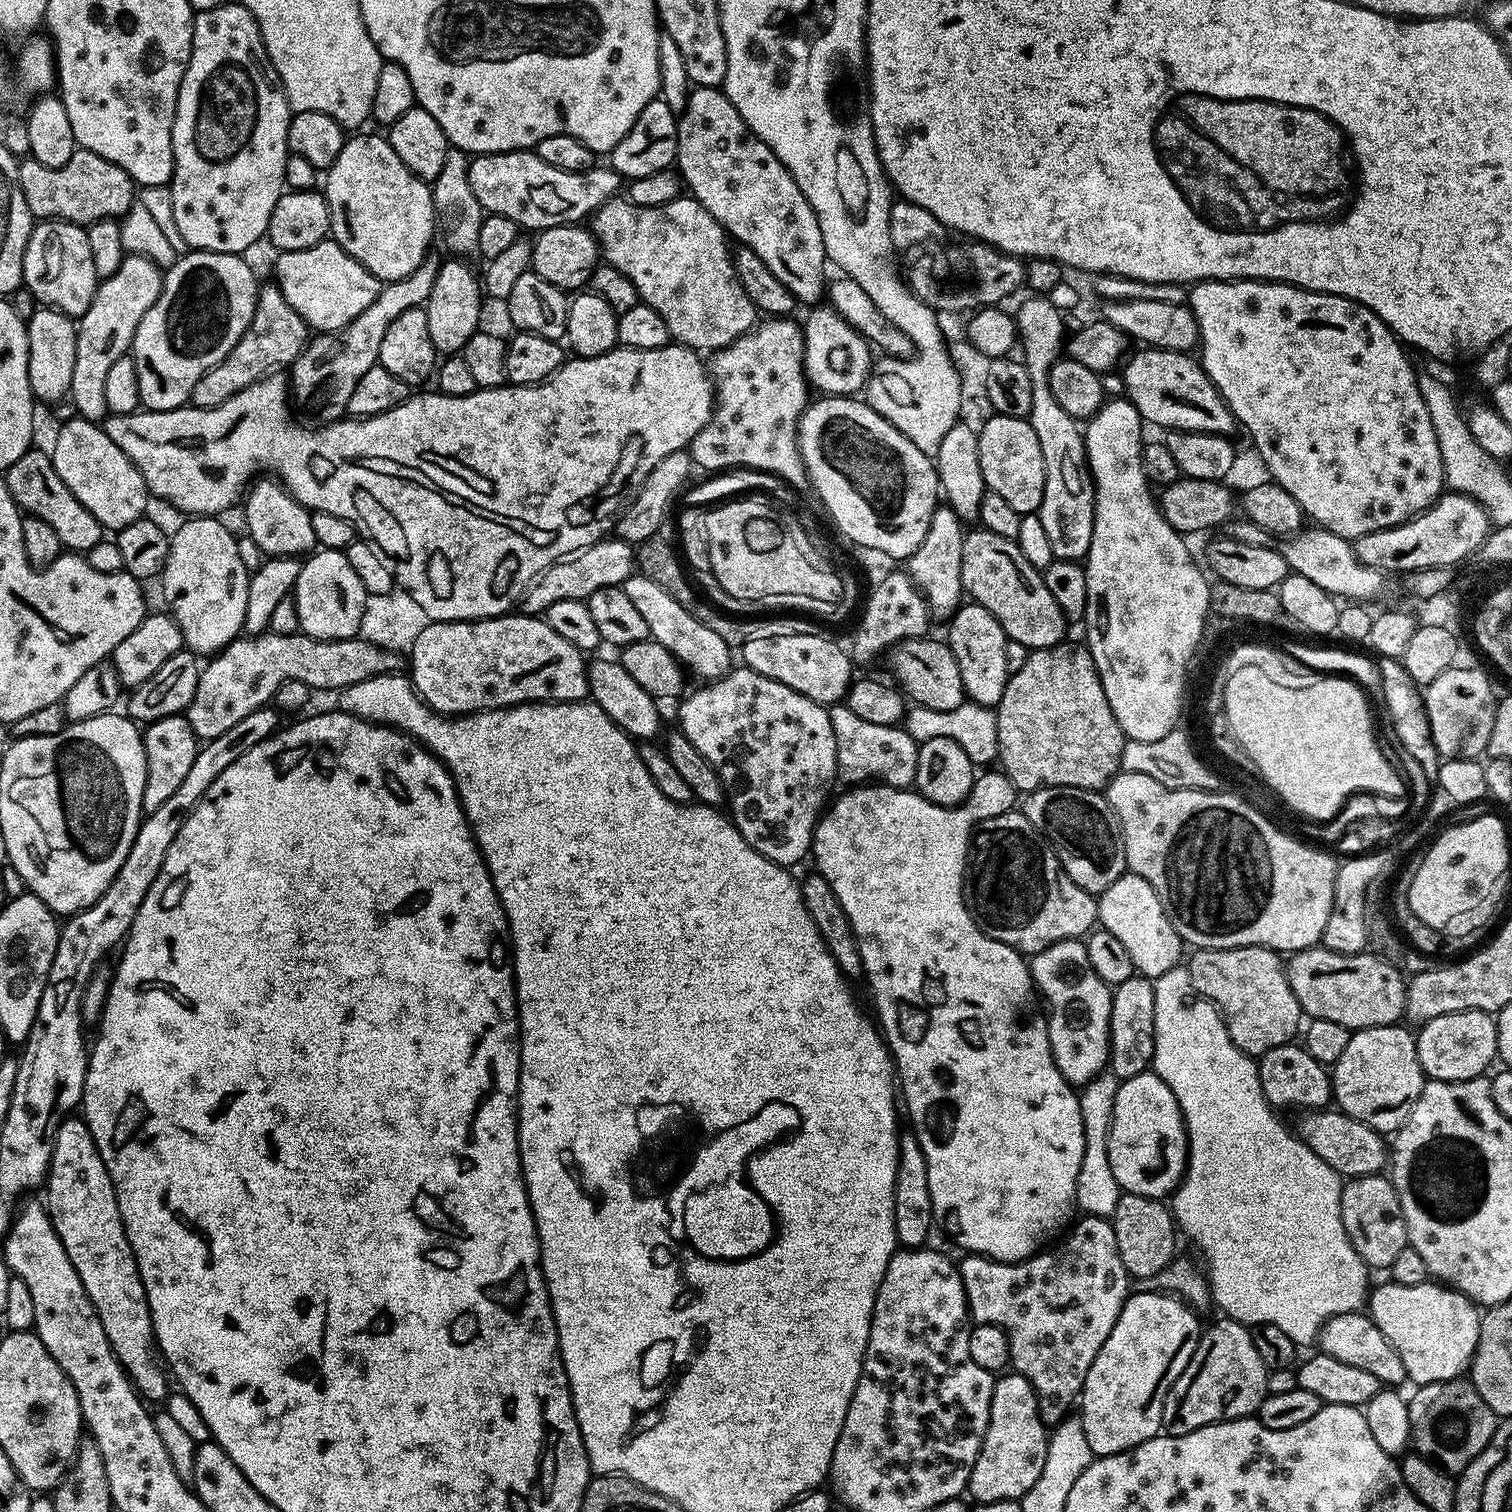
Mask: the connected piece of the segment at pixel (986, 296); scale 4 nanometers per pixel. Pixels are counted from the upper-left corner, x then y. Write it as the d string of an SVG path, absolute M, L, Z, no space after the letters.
M960 238L957 244L948 244L940 253L932 252L929 256L920 256L906 271L906 283L912 289L920 301L926 306L930 306L933 312L943 314L943 312L968 312L982 308L1003 305L1004 299L1011 292L1016 292L1026 280L1026 264L1023 259L1009 256L998 249L986 244L982 240L971 238Z

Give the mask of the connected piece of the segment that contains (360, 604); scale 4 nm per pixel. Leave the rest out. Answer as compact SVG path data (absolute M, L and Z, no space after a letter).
M334 548L313 551L301 563L294 589L300 632L316 640L353 639L360 631L368 597L368 591L362 586L362 578L354 574L354 566L350 566L343 551Z

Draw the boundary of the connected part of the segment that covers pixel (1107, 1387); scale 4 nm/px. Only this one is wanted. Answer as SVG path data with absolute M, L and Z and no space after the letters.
M1151 1290L1152 1292L1136 1292L1133 1291L1128 1299L1124 1301L1122 1310L1118 1314L1118 1322L1114 1322L1114 1330L1110 1330L1110 1338L1106 1338L1106 1342L1102 1342L1102 1350L1098 1350L1098 1358L1094 1358L1094 1366L1090 1366L1090 1370L1086 1374L1086 1382L1084 1389L1080 1391L1078 1397L1078 1413L1084 1427L1086 1439L1090 1444L1090 1450L1093 1457L1113 1456L1119 1452L1131 1452L1133 1448L1137 1448L1142 1442L1152 1439L1162 1428L1162 1410L1164 1409L1164 1399L1168 1391L1172 1389L1172 1383L1182 1374L1182 1370L1186 1370L1186 1366L1190 1362L1190 1358L1194 1354L1194 1350L1198 1346L1202 1335L1202 1323L1192 1305L1185 1304L1179 1296L1169 1294L1159 1290Z

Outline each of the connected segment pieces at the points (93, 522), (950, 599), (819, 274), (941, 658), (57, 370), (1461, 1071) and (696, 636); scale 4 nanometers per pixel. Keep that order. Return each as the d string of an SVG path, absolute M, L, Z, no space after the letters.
M36 446L29 448L26 454L22 454L22 458L18 458L18 462L14 462L14 466L7 468L2 478L6 482L14 502L20 507L21 513L36 516L42 522L46 522L46 526L50 526L50 530L54 530L54 534L58 534L61 545L65 549L76 554L87 554L91 548L98 546L100 540L105 539L106 529L98 522L98 518L94 518L94 514L90 514L90 510L86 510L86 506L82 506L82 502L78 502L78 498L74 498L74 494L70 494L70 486L66 486L66 482L62 482L62 478L58 478L52 465L51 455L47 451L39 452L38 448Z
M938 506L934 510L934 518L930 518L930 530L926 530L926 538L922 538L922 546L918 546L918 550L914 550L914 554L906 561L908 577L916 583L917 590L924 595L929 613L933 617L951 617L962 603L965 591L960 579L965 535L965 521L960 520L952 508Z
M693 87L688 94L688 104L683 112L679 113L676 121L678 126L678 146L676 147L675 167L678 176L686 185L692 199L701 206L724 227L725 232L733 241L739 242L743 247L754 250L766 266L770 266L770 274L790 290L801 305L816 306L821 303L826 292L826 279L824 280L824 243L822 230L818 226L818 218L806 202L806 194L798 190L798 182L782 166L782 162L748 129L742 114L734 110L734 102L720 88Z
M917 638L903 640L901 644L894 644L890 649L892 656L892 672L896 675L895 683L902 689L905 697L913 705L929 708L930 710L954 710L954 706L966 703L964 687L962 686L962 670L958 670L958 658L954 658L951 648L943 639Z
M37 307L28 321L28 377L30 390L37 401L55 406L72 391L76 325L73 317L56 308Z
M1451 1012L1428 1020L1415 1033L1418 1062L1428 1080L1458 1082L1485 1075L1496 1054L1496 1022L1486 1012Z
M633 574L625 578L622 585L626 598L630 598L630 603L642 614L648 627L648 635L653 640L657 640L675 660L680 661L689 673L701 676L701 681L711 682L720 679L725 672L733 667L734 660L733 649L710 626L702 626L698 618L694 618L688 609L683 608L658 582L650 582L650 578L639 574Z

